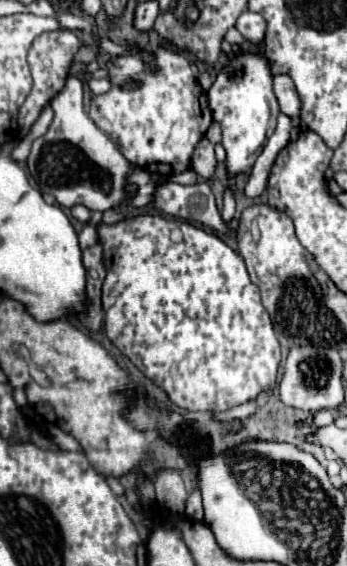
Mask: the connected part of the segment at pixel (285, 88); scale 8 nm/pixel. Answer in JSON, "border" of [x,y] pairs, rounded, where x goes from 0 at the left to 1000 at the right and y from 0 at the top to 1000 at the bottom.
{"border":[[[830,133],[790,136],[790,164],[807,182],[807,196],[841,210],[841,224],[865,224],[865,193],[870,178],[853,164],[853,154]]]}

